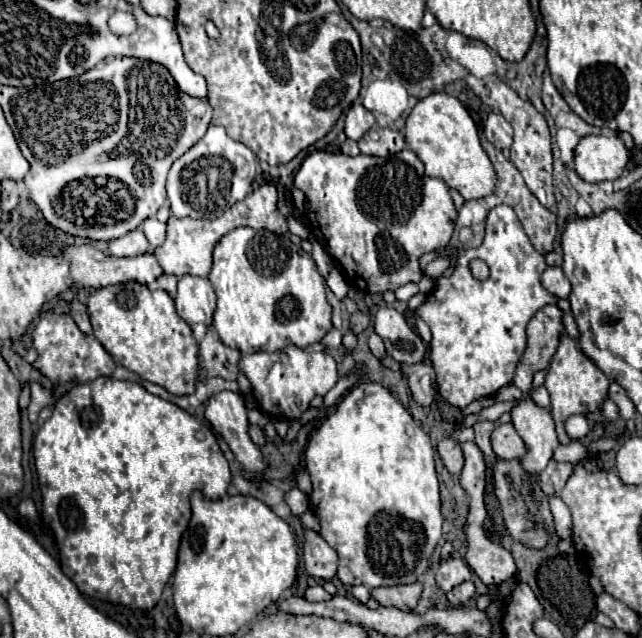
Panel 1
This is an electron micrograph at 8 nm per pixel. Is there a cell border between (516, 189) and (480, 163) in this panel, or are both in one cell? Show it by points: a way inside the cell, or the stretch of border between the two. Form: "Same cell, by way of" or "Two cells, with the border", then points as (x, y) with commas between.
Two cells, with the border (482, 138), (482, 146), (488, 153), (498, 175), (496, 192), (484, 199)

